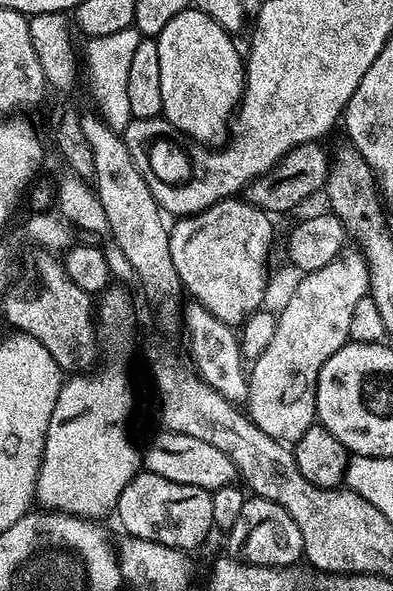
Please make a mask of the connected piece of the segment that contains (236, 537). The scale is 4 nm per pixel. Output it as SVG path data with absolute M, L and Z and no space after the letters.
M250 495L243 502L243 511L235 518L235 526L227 529L229 536L228 555L251 566L271 566L272 568L288 568L296 565L303 556L303 534L299 534L299 526L295 526L295 518L279 506L279 502L271 502L262 496Z

